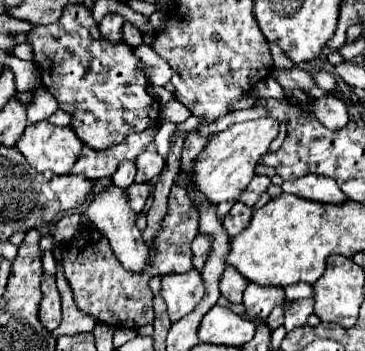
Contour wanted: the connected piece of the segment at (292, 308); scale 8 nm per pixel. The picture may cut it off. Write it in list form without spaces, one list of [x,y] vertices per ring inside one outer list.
[[[293,300],[285,310],[285,328],[291,332],[307,324],[307,318],[313,314],[313,300]]]

